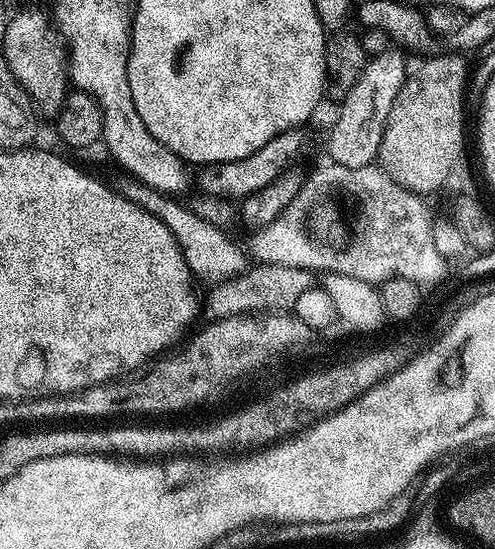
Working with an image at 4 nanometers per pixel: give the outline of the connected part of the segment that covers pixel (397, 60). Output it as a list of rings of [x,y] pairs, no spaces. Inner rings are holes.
[[[394,49],[376,54],[368,60],[357,83],[343,97],[339,119],[329,141],[330,160],[334,164],[359,169],[369,164],[372,156],[379,153],[389,112],[408,75],[409,68],[405,65],[402,53]]]

